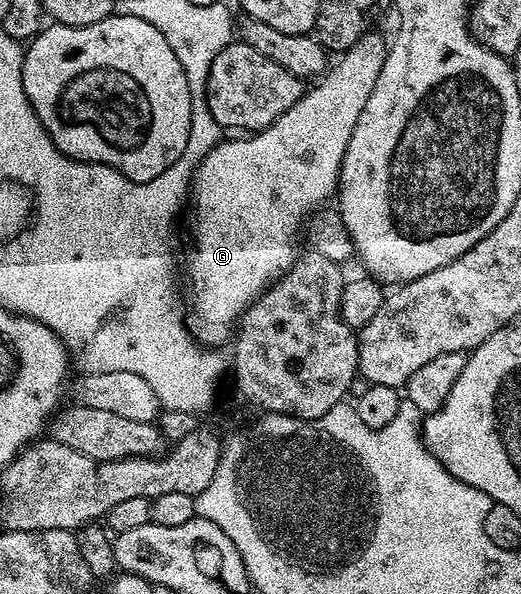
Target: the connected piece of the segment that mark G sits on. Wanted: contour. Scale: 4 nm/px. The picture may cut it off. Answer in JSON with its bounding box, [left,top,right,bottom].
[187,31,386,347]

